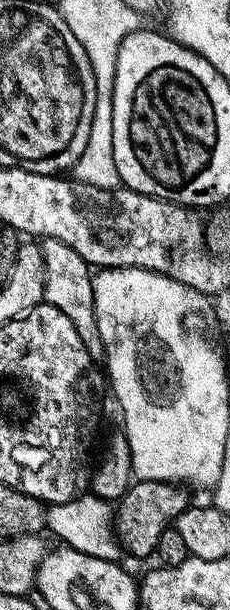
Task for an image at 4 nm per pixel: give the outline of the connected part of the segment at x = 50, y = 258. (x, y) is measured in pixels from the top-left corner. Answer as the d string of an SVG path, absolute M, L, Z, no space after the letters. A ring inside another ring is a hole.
M54 238L43 239L42 261L44 263L44 302L58 308L58 312L66 312L66 316L70 316L70 324L78 328L82 336L82 344L86 344L93 360L103 359L104 345L96 323L92 274L88 263L82 260L82 256L78 256L78 252L74 252L74 248L70 248L70 244L62 244L62 240Z

